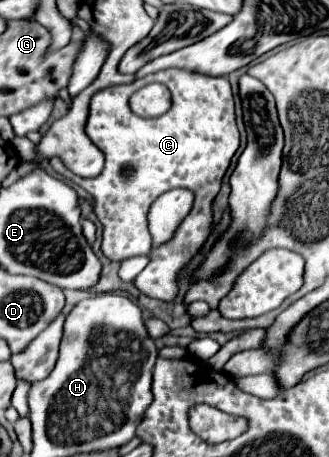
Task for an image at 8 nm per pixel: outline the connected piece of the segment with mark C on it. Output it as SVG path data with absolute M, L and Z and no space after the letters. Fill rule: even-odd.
M165 69L129 85L105 87L91 97L87 135L105 153L105 169L99 177L79 179L55 157L47 159L49 165L65 179L81 185L93 197L93 211L103 225L103 255L111 261L133 255L151 255L151 263L135 279L135 285L149 297L171 301L177 295L177 271L197 253L197 249L201 249L211 231L211 201L219 193L221 177L239 149L235 103L229 81L225 77L195 75L183 69ZM147 83L163 83L171 91L171 109L161 117L143 119L129 109L129 97ZM123 165L133 167L133 173L127 179L121 175ZM175 187L195 191L195 207L179 225L171 241L151 249L147 213L161 193Z

